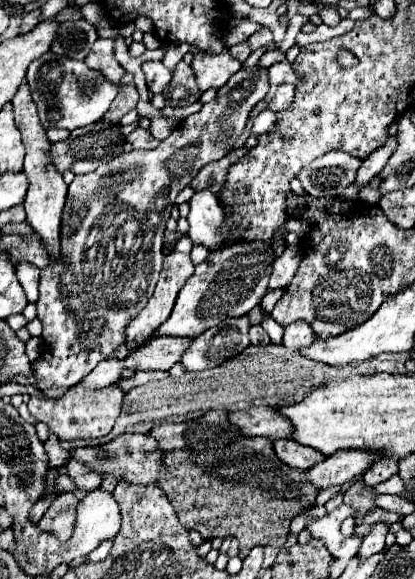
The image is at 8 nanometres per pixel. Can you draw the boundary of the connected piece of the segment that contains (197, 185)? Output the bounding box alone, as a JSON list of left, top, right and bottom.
[190,149,248,197]

